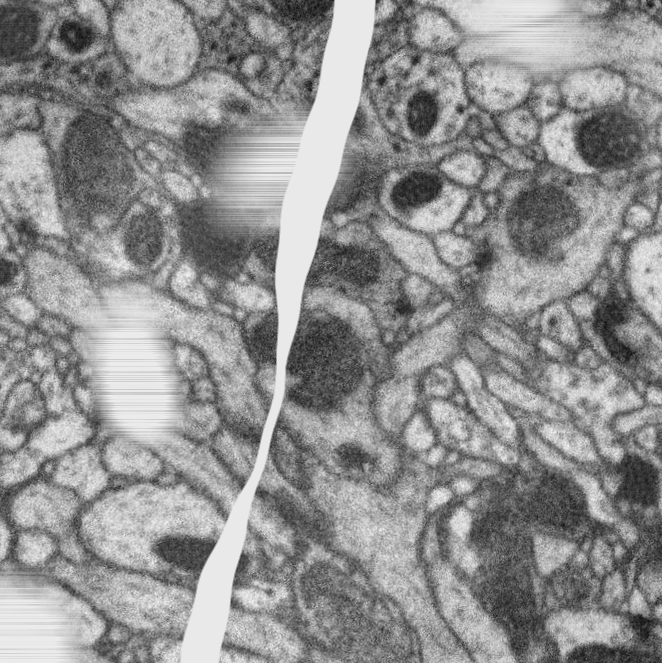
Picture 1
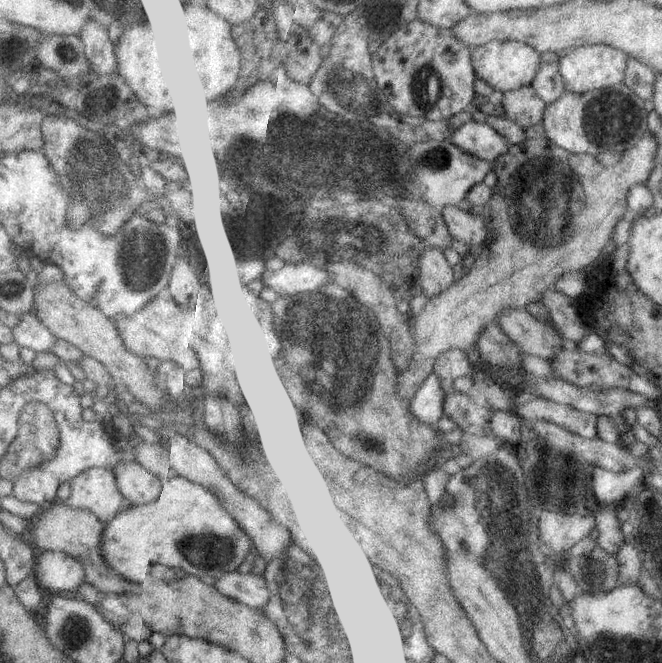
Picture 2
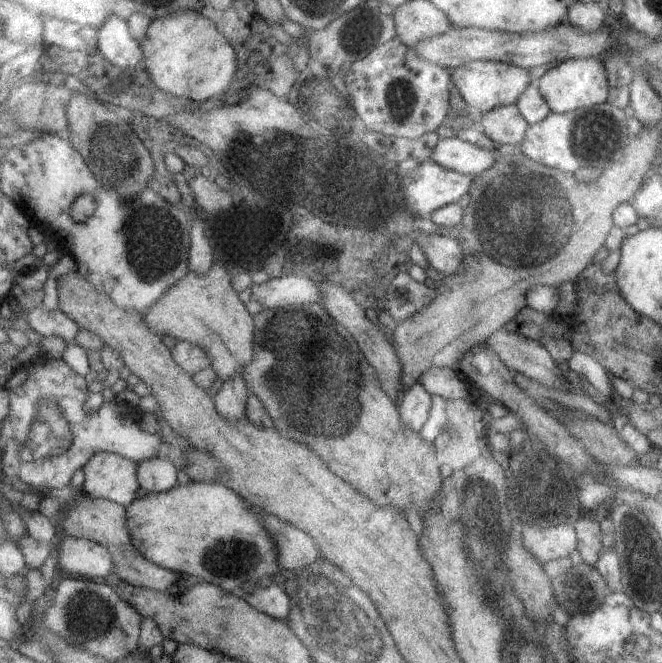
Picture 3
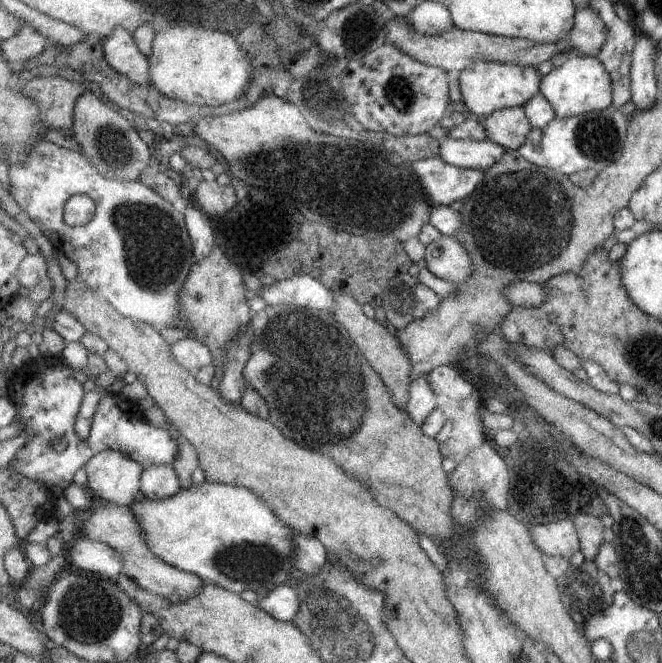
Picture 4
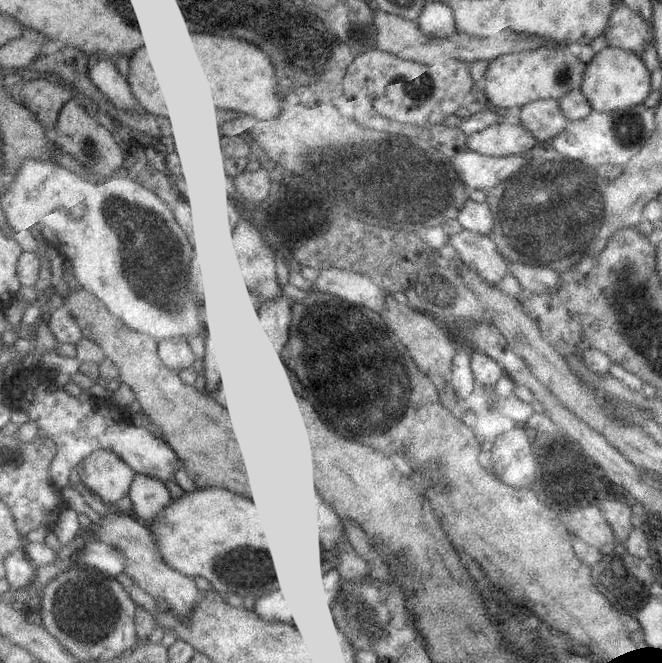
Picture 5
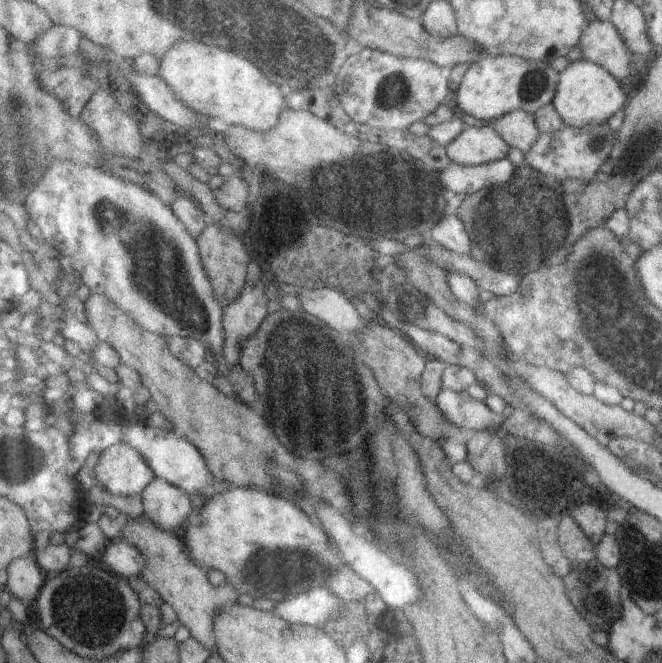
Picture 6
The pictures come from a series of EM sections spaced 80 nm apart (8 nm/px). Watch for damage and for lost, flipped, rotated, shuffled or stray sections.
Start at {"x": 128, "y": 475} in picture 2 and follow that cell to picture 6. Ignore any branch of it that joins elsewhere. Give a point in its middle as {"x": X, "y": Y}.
{"x": 170, "y": 507}

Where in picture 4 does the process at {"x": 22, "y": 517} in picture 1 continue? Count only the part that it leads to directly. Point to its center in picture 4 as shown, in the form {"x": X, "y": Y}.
{"x": 111, "y": 524}

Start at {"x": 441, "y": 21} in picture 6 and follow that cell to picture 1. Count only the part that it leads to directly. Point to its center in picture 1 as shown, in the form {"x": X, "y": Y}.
{"x": 431, "y": 29}

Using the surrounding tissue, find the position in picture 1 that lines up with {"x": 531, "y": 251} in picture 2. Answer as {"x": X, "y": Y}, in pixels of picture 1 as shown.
{"x": 528, "y": 272}

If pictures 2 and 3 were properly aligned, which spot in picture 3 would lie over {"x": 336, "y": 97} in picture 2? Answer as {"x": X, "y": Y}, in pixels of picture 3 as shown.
{"x": 314, "y": 114}

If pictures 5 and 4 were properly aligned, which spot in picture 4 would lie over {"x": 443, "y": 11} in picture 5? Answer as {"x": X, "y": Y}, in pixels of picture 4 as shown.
{"x": 443, "y": 9}

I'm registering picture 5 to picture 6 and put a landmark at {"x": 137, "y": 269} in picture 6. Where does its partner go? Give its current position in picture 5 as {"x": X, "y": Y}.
{"x": 132, "y": 268}

